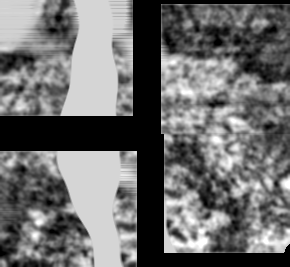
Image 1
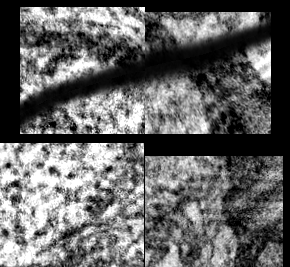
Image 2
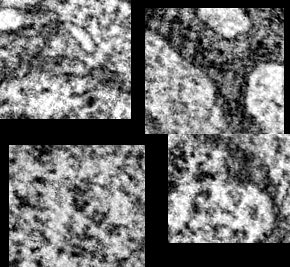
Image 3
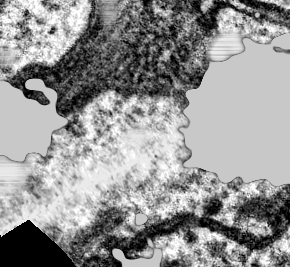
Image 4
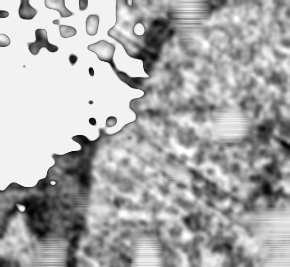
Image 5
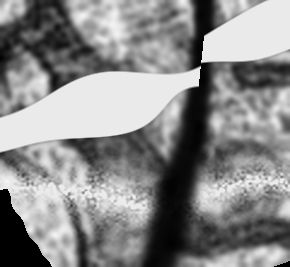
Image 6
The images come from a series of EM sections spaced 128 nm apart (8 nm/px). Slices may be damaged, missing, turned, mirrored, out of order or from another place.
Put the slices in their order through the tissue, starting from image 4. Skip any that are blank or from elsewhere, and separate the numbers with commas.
4, 6, 5, 1, 2, 3

